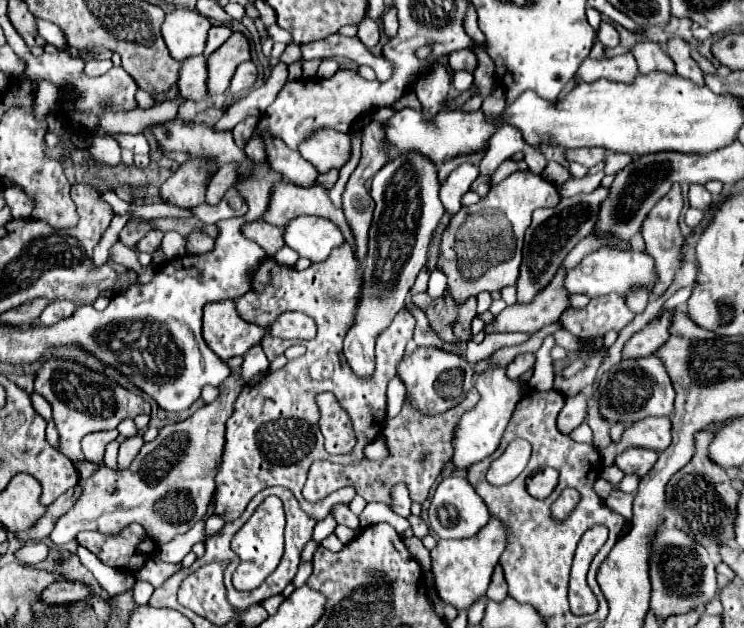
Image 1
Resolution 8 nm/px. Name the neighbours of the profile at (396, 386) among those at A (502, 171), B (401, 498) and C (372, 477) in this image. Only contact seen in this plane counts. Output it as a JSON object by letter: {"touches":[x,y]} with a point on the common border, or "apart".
{"A":"apart","B":"apart","C":{"touches":[396,415]}}

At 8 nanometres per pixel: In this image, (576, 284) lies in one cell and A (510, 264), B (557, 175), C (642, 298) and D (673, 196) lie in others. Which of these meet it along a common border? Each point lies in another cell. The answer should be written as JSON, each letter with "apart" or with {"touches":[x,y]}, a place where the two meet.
{"A":"apart","B":"apart","C":{"touches":[636,287]},"D":{"touches":[652,266]}}

